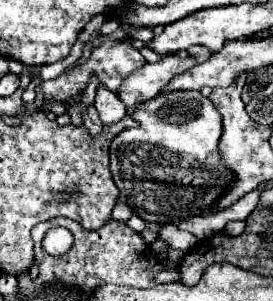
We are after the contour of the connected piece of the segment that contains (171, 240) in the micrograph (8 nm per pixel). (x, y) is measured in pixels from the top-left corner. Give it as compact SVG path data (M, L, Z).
M163 225L163 231L161 231L161 241L167 241L173 249L179 249L183 253L189 253L199 241L195 235L187 233L187 231L179 231L175 225Z

